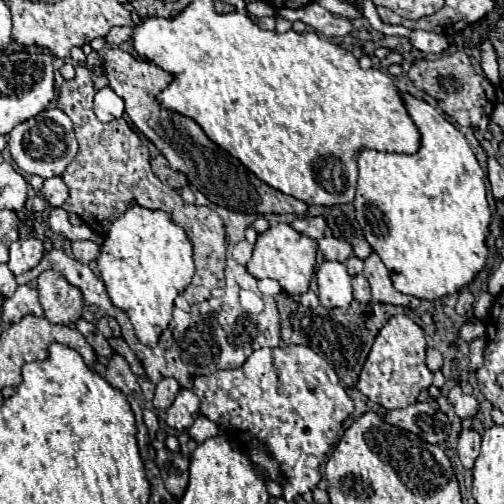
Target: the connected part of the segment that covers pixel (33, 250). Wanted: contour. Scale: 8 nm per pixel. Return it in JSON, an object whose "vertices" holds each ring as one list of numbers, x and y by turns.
{"vertices":[[18,239,10,245,10,259,8,259,8,267,14,275,22,275,26,271,30,271,34,265,40,263,44,255,44,245,40,239]]}

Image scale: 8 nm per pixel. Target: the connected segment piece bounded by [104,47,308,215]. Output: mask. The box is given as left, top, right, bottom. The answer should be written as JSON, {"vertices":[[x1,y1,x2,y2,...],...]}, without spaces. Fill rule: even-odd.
{"vertices":[[118,47,106,51,104,69,110,81,110,89,114,89,114,93,124,99,126,113,136,125,136,129,142,131,156,145,156,149,168,159,174,171,184,173,190,185,202,191,214,205,240,211,240,213,256,213,256,215,268,215,268,213,306,215,308,205,304,201,298,201,262,183,236,157,232,157,214,141,210,141,194,119,160,107,156,97,160,91,164,91,170,85,170,81,174,79,172,73,166,73,164,69,158,69,158,65,154,65,152,61,138,59]]}

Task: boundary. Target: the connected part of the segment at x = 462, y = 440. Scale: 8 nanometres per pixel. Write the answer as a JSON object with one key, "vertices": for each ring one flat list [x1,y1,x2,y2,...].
{"vertices":[[464,429,458,435,458,457,466,469,472,469,480,453,480,433,476,429]]}

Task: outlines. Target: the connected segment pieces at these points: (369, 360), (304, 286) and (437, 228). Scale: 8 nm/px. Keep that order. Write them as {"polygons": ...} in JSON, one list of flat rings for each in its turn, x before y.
{"polygons":[[[394,315,376,335,376,341,366,357,358,375,356,389,370,401,380,403,384,409,400,409,418,401,418,395,432,385,432,373,424,363,426,339,424,331,406,315]],[[280,223,280,225,270,227,266,233,258,235,252,259,248,261,246,269,256,279,266,279,268,277,268,279,278,281,284,295,290,295,290,297,302,295,302,293,308,291,310,279,314,275,316,251,318,251,318,245,316,245,314,239,310,239,310,237,294,231,286,223]],[[404,95,406,109,422,135,420,151,414,155,382,153,364,149,358,155,358,187,356,187,356,219,362,225,364,237,372,251,390,271,394,289,418,299,436,301,458,293,470,285,482,271,488,257,486,239,490,235,490,207,486,201,484,171,472,153,466,137,432,105,412,95]]]}

